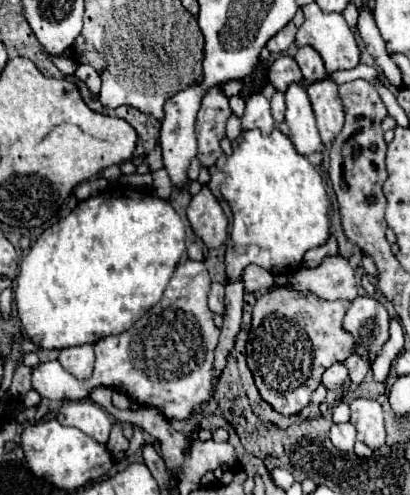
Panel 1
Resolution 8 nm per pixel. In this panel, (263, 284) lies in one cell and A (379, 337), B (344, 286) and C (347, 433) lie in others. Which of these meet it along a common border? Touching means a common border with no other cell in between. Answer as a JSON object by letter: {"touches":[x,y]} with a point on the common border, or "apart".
{"A":{"touches":[348,330]},"B":{"touches":[317,294]},"C":"apart"}

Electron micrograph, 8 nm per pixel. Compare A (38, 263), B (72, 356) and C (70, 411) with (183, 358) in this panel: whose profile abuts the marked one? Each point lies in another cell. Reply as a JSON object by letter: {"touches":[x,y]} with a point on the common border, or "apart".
{"A":{"touches":[145,313]},"B":{"touches":[73,373]},"C":{"touches":[73,400]}}

